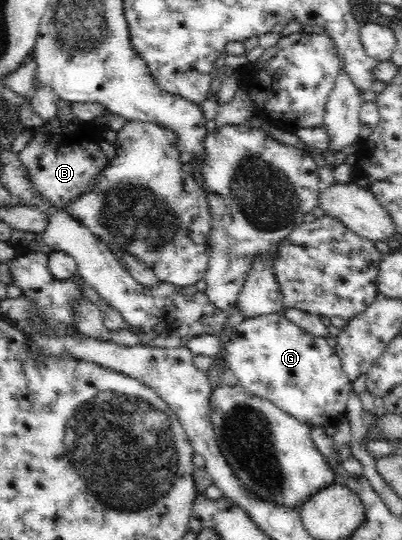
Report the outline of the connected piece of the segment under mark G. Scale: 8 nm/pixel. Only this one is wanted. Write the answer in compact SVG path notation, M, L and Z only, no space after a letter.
M280 313L248 317L236 326L234 334L230 336L230 342L224 344L224 359L228 368L238 378L238 385L254 396L272 402L278 409L311 427L337 425L340 414L347 406L352 381L345 373L334 347L326 343L326 338L308 334Z

